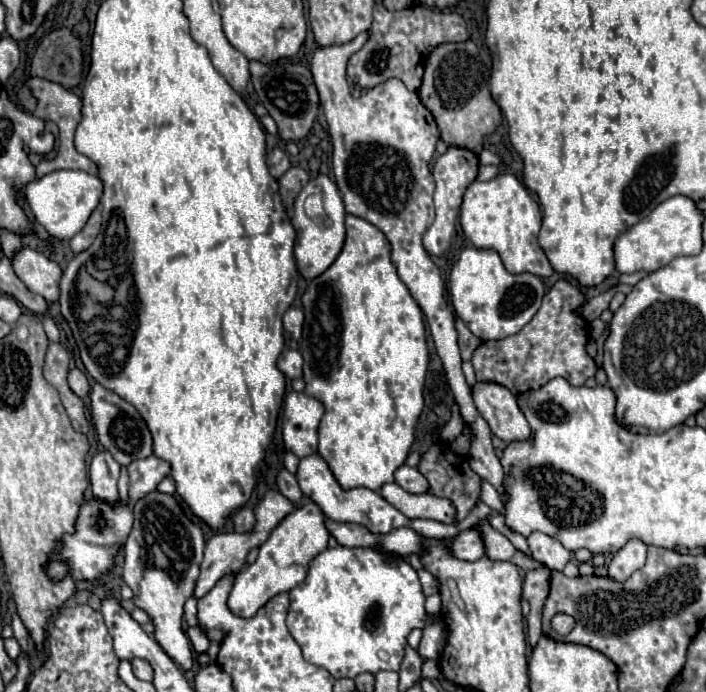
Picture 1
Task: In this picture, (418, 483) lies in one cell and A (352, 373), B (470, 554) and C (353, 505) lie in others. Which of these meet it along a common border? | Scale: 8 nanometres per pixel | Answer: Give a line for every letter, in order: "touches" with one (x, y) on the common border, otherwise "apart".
A: touches (396, 470)
B: apart
C: apart

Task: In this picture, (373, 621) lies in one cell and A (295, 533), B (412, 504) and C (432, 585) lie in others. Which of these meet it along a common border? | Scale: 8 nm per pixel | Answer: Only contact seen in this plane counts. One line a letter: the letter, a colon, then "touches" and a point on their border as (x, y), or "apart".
A: touches (307, 569)
B: apart
C: touches (420, 584)

